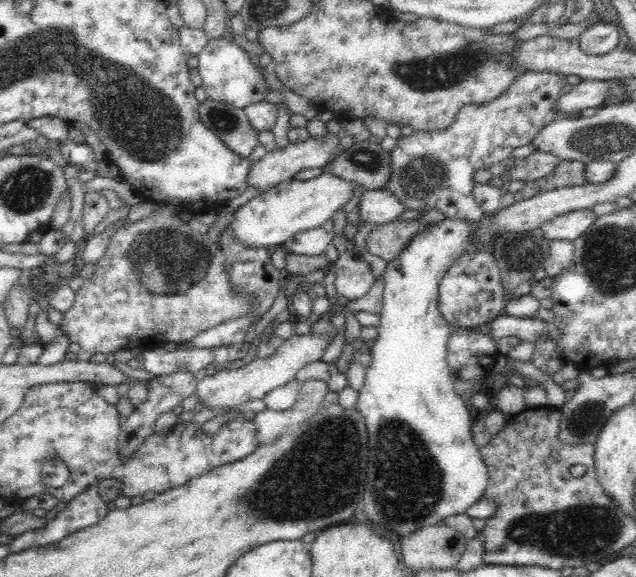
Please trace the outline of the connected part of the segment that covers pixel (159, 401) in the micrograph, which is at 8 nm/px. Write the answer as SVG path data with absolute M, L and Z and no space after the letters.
M186 371L155 376L150 381L151 389L148 391L147 401L135 409L134 413L128 416L125 421L120 422L117 438L117 449L120 459L128 459L129 456L138 451L139 446L144 444L149 436L154 433L154 423L156 423L158 417L163 413L171 411L174 406L180 405L182 400L188 398L194 392L197 384L193 373Z

